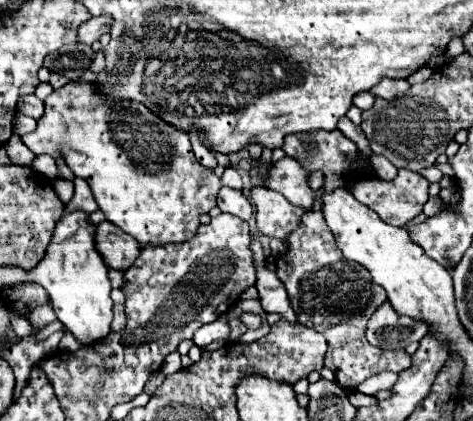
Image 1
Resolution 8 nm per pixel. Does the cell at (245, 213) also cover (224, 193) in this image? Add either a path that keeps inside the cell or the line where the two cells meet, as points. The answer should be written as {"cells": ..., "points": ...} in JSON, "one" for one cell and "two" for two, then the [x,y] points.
{"cells":"one","points":[[246,206]]}

